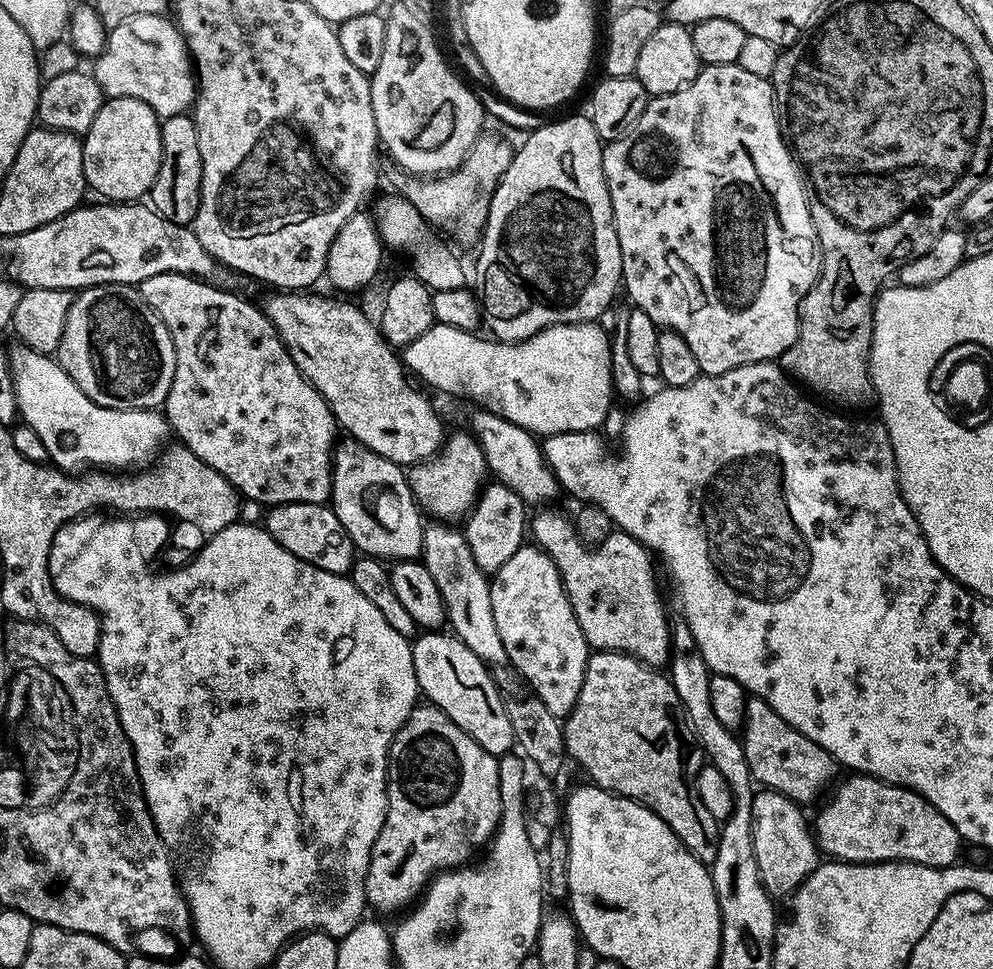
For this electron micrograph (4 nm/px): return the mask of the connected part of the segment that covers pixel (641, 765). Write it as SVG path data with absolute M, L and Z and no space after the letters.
M596 650L588 657L586 674L578 702L574 710L562 724L564 747L588 771L588 776L597 788L615 792L628 800L637 800L646 806L685 844L703 864L712 865L714 854L718 854L720 824L710 818L706 806L696 797L696 776L702 767L702 753L696 743L696 736L688 725L684 707L680 705L678 694L672 681L663 671L647 664L641 664L633 656L624 652Z

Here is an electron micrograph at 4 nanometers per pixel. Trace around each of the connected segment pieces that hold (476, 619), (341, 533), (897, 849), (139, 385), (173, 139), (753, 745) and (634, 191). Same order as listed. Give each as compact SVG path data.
M432 522L424 529L424 550L422 563L430 570L430 578L434 578L434 586L438 586L438 594L444 603L444 615L447 623L452 624L451 631L474 650L474 654L483 664L508 664L506 646L502 646L502 634L498 634L498 626L494 622L494 606L490 606L489 577L474 562L463 531L448 522Z
M327 503L277 504L267 509L262 524L272 535L274 542L290 550L294 558L302 558L310 562L310 566L318 566L318 570L351 573L354 559L352 539Z
M852 774L849 777L849 780L841 779L831 789L832 797L830 792L827 799L819 805L821 808L816 820L814 816L816 843L825 857L844 860L848 864L885 864L897 860L935 868L948 868L961 859L962 841L958 830L954 830L951 822L917 792L911 792L909 788L900 788L897 784L888 784L885 780L873 776Z
M99 284L75 293L58 349L58 363L74 378L78 390L98 406L156 410L170 394L176 359L170 330L131 284Z
M185 114L160 120L160 134L161 166L150 191L150 204L170 222L188 226L198 214L202 190L202 154L198 150L198 130L191 115Z
M752 696L747 703L742 725L742 743L753 781L765 789L790 797L801 806L808 806L811 800L819 801L829 785L837 779L836 759L822 750L818 742L810 742L806 734L794 730L794 726L790 726L790 722L782 719L762 698Z
M737 63L703 65L690 86L674 90L674 94L651 97L646 110L642 110L642 118L638 118L630 130L604 144L602 170L606 178L606 190L610 190L612 224L616 227L618 246L622 250L623 279L632 280L631 303L650 314L650 318L661 329L674 331L686 338L686 346L690 346L694 358L698 358L703 375L717 376L738 366L763 360L775 361L791 344L796 343L800 333L800 303L820 276L821 258L816 243L816 227L808 209L806 184L784 139L769 77L750 74Z

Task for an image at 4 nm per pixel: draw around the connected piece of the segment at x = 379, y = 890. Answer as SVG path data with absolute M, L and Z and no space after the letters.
M431 706L413 708L392 739L388 751L388 809L386 822L370 854L365 901L380 912L403 913L409 906L415 905L424 889L441 872L467 865L475 857L472 855L476 851L479 853L496 835L499 824L497 757L482 750L482 746L478 746L466 730L454 726L442 710Z

